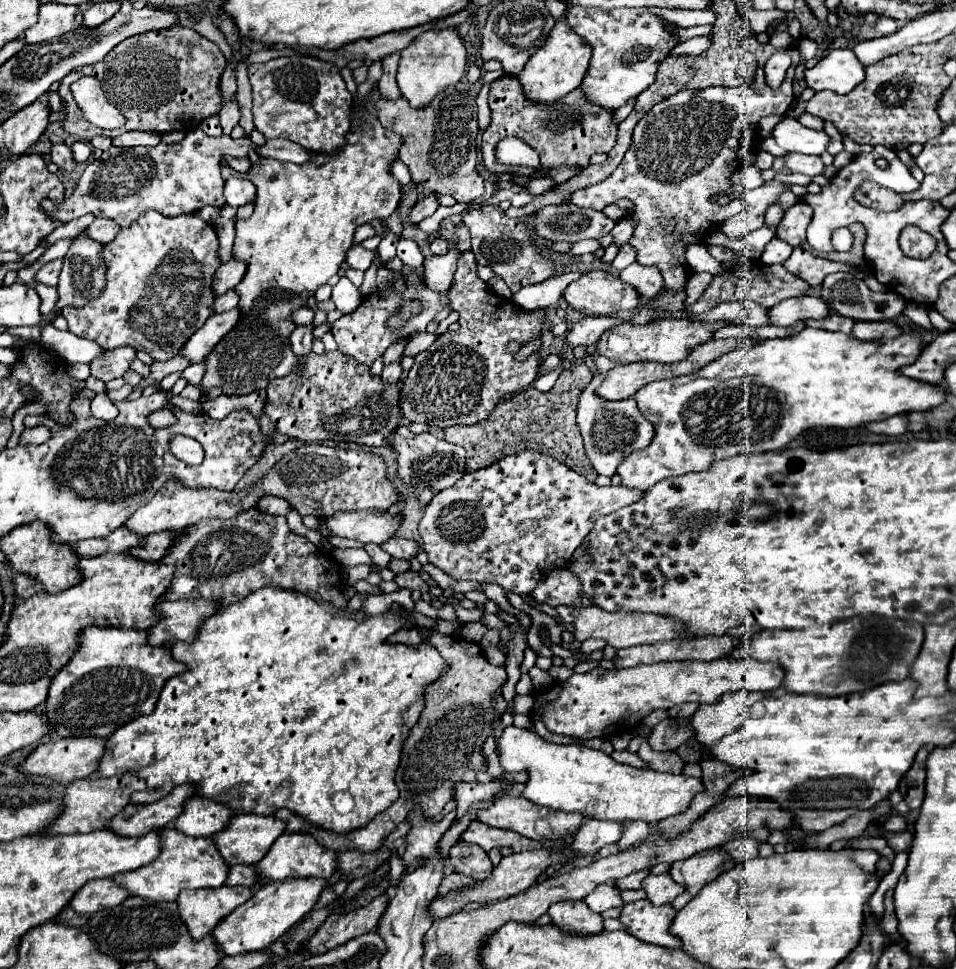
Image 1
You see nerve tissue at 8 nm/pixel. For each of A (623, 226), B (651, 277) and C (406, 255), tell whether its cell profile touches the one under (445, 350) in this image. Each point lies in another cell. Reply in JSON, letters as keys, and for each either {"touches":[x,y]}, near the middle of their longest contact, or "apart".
{"A":"apart","B":"apart","C":"apart"}

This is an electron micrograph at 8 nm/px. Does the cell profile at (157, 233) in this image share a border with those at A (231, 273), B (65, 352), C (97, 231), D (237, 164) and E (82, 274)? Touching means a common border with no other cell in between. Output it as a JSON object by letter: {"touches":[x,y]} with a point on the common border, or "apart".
{"A":{"touches":[212,280]},"B":{"touches":[87,339]},"C":{"touches":[113,239]},"D":"apart","E":{"touches":[102,288]}}

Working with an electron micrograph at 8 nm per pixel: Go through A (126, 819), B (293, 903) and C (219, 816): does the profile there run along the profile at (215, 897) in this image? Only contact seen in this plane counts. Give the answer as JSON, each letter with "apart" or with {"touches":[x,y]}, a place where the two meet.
{"A":"apart","B":{"touches":[231,912]},"C":"apart"}

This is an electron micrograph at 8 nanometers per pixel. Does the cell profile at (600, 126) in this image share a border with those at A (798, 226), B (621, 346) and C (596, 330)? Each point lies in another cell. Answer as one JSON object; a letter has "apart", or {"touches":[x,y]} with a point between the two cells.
{"A":"apart","B":"apart","C":"apart"}

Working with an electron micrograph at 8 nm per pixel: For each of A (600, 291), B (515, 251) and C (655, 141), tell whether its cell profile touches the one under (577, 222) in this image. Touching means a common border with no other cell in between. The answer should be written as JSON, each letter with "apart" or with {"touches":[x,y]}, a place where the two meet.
{"A":"apart","B":{"touches":[530,230]},"C":{"touches":[584,208]}}

